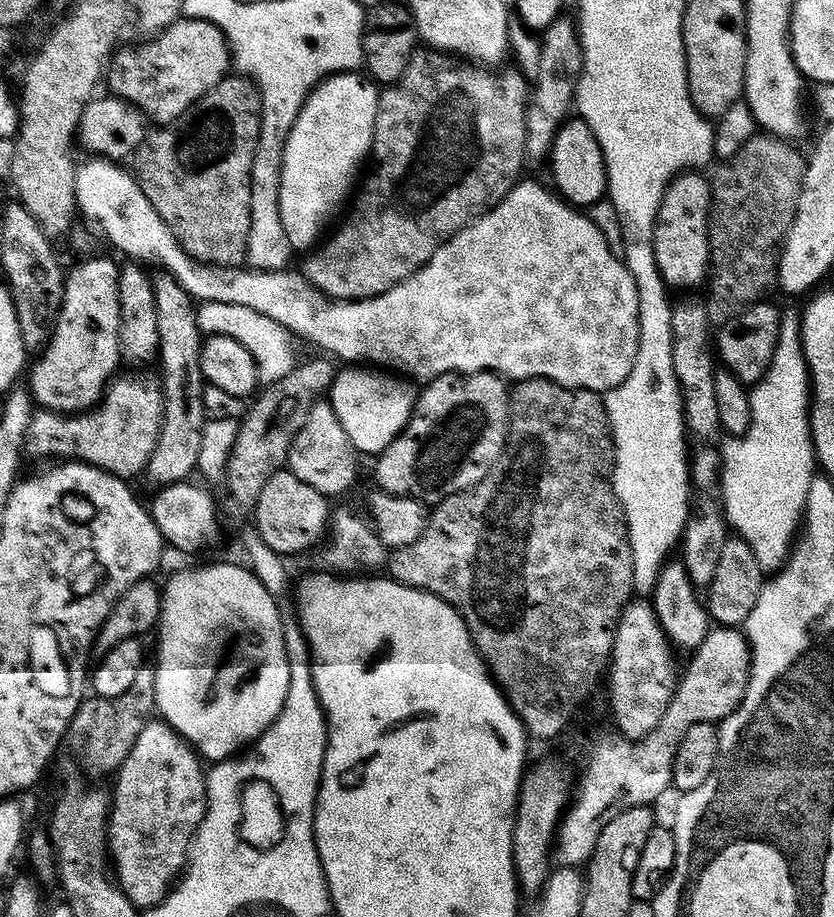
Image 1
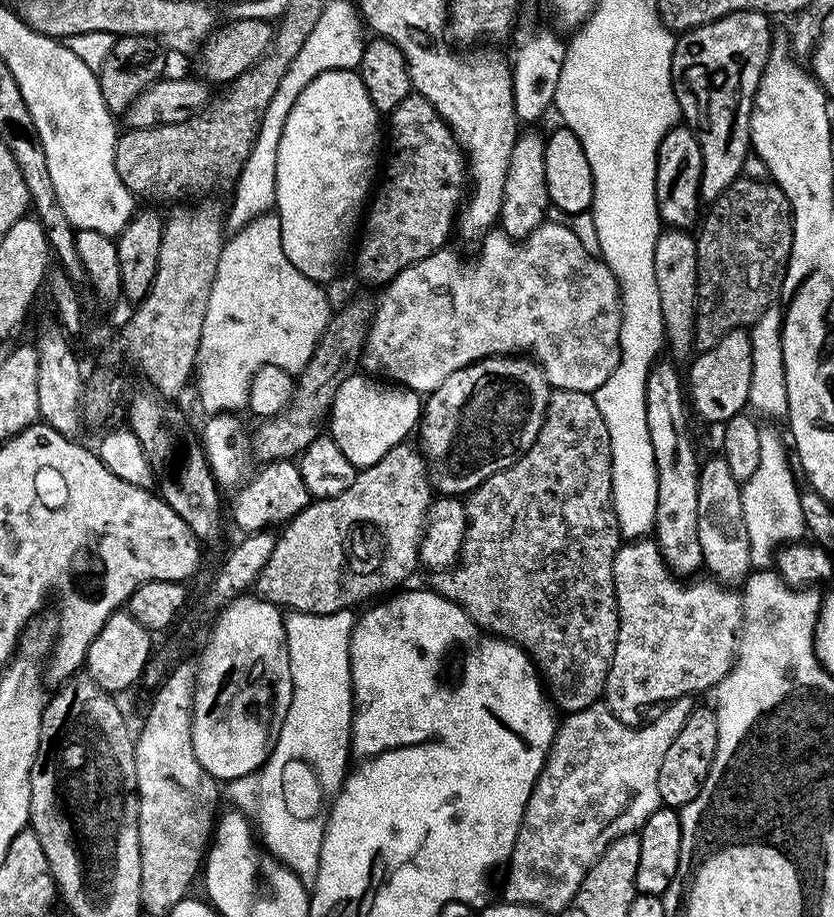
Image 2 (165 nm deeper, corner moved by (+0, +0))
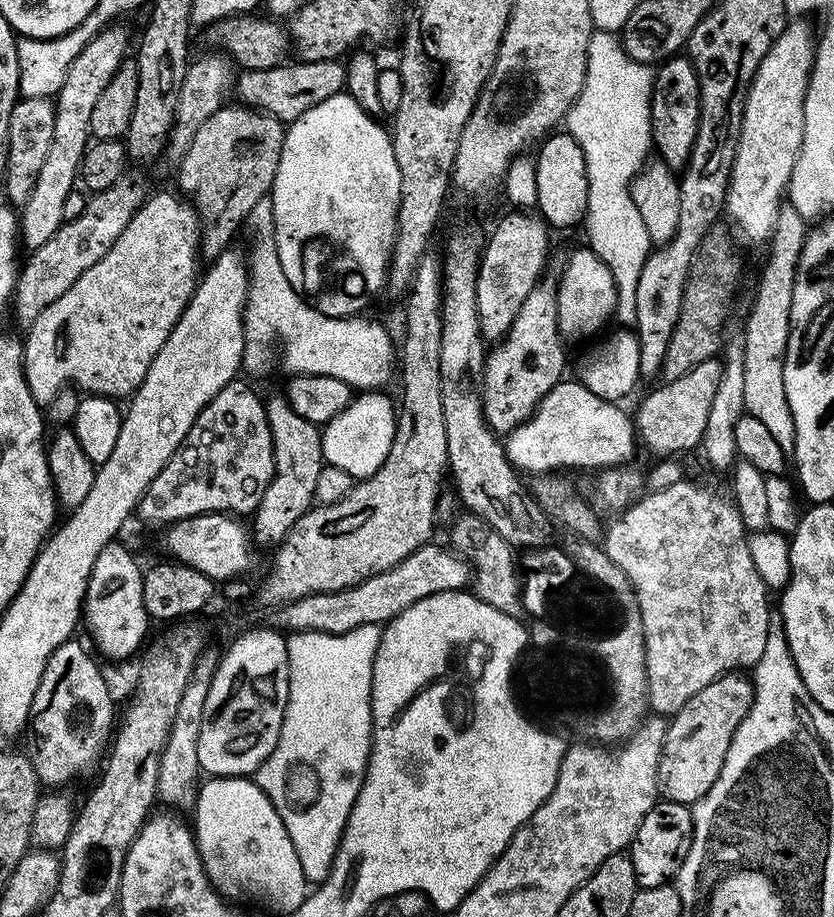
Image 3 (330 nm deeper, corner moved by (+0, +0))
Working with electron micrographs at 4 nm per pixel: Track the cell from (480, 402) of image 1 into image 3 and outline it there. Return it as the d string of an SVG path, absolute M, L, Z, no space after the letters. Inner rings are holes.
M541 279L522 302L518 318L510 326L504 339L487 353L484 361L484 419L497 434L509 434L531 419L550 389L562 380L564 372L564 347L566 341L560 334L556 309L555 279Z

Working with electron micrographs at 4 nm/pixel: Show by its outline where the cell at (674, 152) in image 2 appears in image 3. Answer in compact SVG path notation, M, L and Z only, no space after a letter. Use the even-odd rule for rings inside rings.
M677 54L655 69L650 98L650 122L655 155L664 161L666 167L683 170L694 150L700 125L700 83L687 55Z

